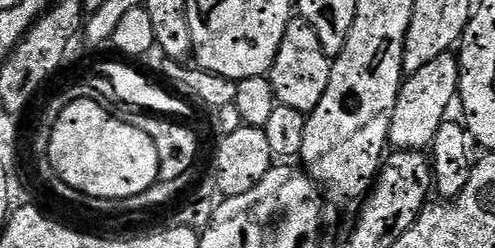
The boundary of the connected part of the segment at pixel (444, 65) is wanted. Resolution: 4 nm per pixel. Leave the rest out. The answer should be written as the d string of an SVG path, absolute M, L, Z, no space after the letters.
M450 51L440 53L431 62L421 66L421 70L410 73L399 88L397 106L393 110L387 135L390 147L395 150L426 149L445 121L447 107L456 103L458 95L459 62Z

